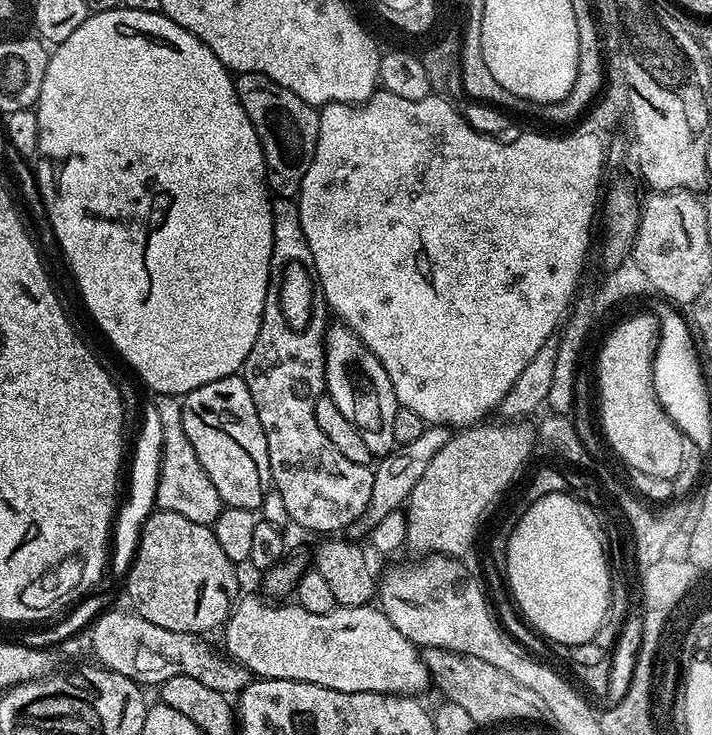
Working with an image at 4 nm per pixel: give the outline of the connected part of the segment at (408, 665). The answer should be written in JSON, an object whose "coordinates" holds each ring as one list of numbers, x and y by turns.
{"coordinates":[[241,595,222,628,223,651,248,669,253,677,310,682,314,686,326,686,326,690,343,692,394,692,397,696,419,697,420,692,430,688,428,667,424,664,421,649,411,644,379,607,372,604,349,608,338,606,326,614,314,614,302,610,295,602,284,604,288,602,273,602,260,596]]}

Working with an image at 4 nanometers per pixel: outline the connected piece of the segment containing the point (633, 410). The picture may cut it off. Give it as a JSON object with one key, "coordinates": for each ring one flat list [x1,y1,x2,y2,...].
{"coordinates":[[648,310,609,330,596,360,600,424,604,427,607,446,620,448,621,458,628,468,636,464,632,472,675,481,688,460,690,448,682,430,669,418,655,394,652,364,659,337,660,321]]}

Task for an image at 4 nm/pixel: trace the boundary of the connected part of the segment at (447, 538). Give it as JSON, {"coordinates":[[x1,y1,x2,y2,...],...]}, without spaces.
{"coordinates":[[481,422,469,426,455,434,449,435,446,446,434,454,430,466,422,478,418,478,418,486,408,495,406,515,408,517,407,547,412,547,416,554,435,554,438,556,463,557,463,552,472,548,476,535,480,532,480,523,484,515,500,500,500,495,515,482,524,468,524,463,532,456,533,429,527,428,524,422,499,422,488,424]]}

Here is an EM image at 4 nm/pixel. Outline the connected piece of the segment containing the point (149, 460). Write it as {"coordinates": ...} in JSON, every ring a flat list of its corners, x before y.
{"coordinates":[[148,402,144,408,142,426,134,446,134,454,130,456,130,486,128,488,128,500,121,501,117,507,117,513,113,521,112,539,110,542,110,570,125,577,132,566,132,560,136,556,136,550,140,545,142,526,146,518,155,511,157,482,160,477,162,454,162,422,159,421,157,406,154,402]]}

